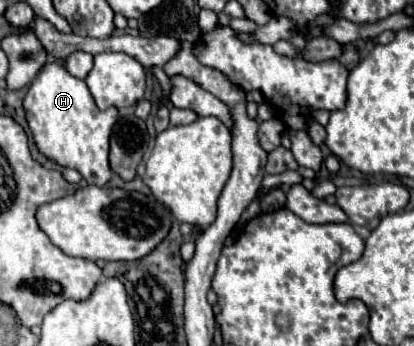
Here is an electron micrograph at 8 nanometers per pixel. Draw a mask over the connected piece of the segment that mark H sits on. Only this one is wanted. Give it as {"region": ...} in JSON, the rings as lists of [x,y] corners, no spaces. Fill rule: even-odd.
{"region":[[[50,63],[44,65],[32,81],[24,99],[24,111],[40,155],[62,167],[76,169],[86,183],[104,187],[110,181],[112,169],[108,165],[108,139],[118,117],[116,107],[106,111],[96,109],[86,83],[72,77],[64,65]]]}

